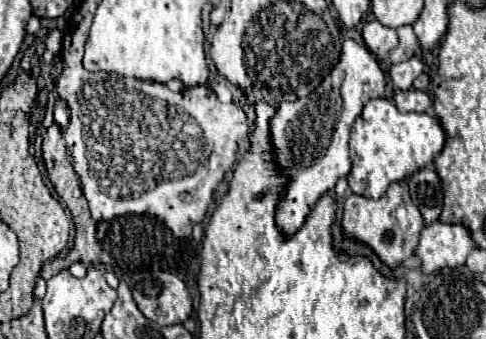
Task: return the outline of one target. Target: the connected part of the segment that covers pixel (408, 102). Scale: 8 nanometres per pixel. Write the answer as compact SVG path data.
M415 88L405 90L405 92L395 90L393 100L395 100L397 110L401 110L401 112L427 112L431 108L431 104L433 104L431 98L425 92L415 90Z

